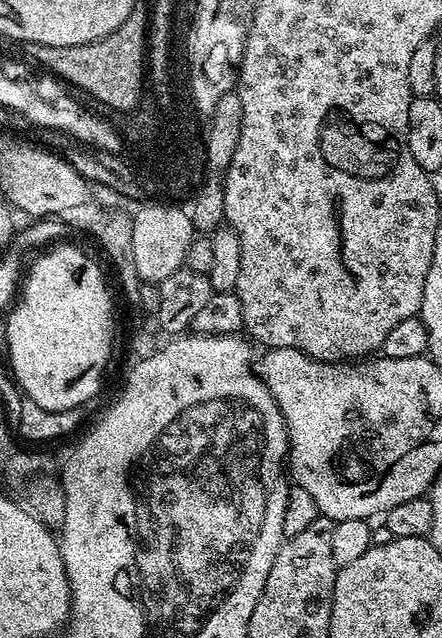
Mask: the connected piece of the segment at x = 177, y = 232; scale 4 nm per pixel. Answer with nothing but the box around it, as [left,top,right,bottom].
[132,202,194,285]

